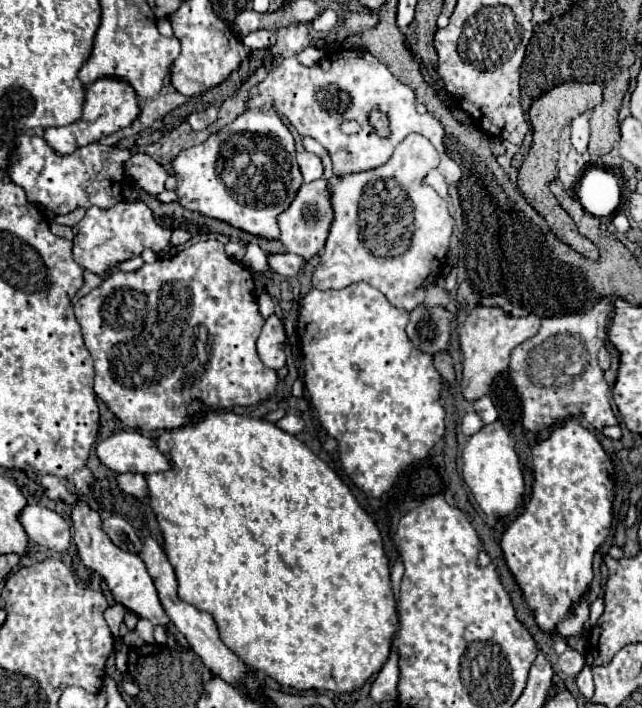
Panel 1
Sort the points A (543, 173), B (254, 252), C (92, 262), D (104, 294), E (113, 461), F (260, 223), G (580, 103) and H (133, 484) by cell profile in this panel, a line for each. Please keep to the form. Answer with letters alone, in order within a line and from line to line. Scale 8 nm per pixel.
A G
B
C
D
E
F
H

